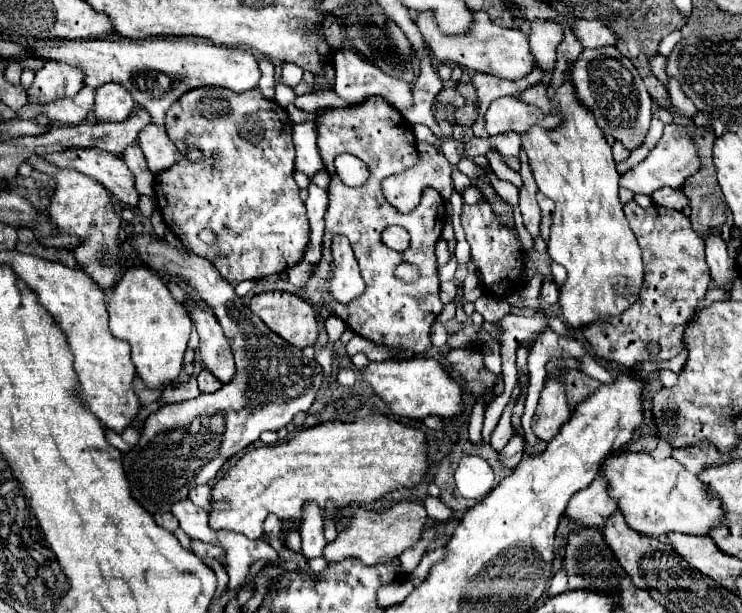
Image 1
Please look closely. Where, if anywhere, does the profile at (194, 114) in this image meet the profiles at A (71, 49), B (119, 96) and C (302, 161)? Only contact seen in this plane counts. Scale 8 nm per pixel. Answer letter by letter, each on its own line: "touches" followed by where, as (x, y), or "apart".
A: touches (206, 86)
B: apart
C: touches (293, 147)

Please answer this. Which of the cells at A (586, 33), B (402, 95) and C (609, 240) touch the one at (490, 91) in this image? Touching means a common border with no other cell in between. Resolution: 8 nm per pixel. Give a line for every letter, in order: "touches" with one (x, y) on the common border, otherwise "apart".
A: apart
B: apart
C: touches (534, 83)

